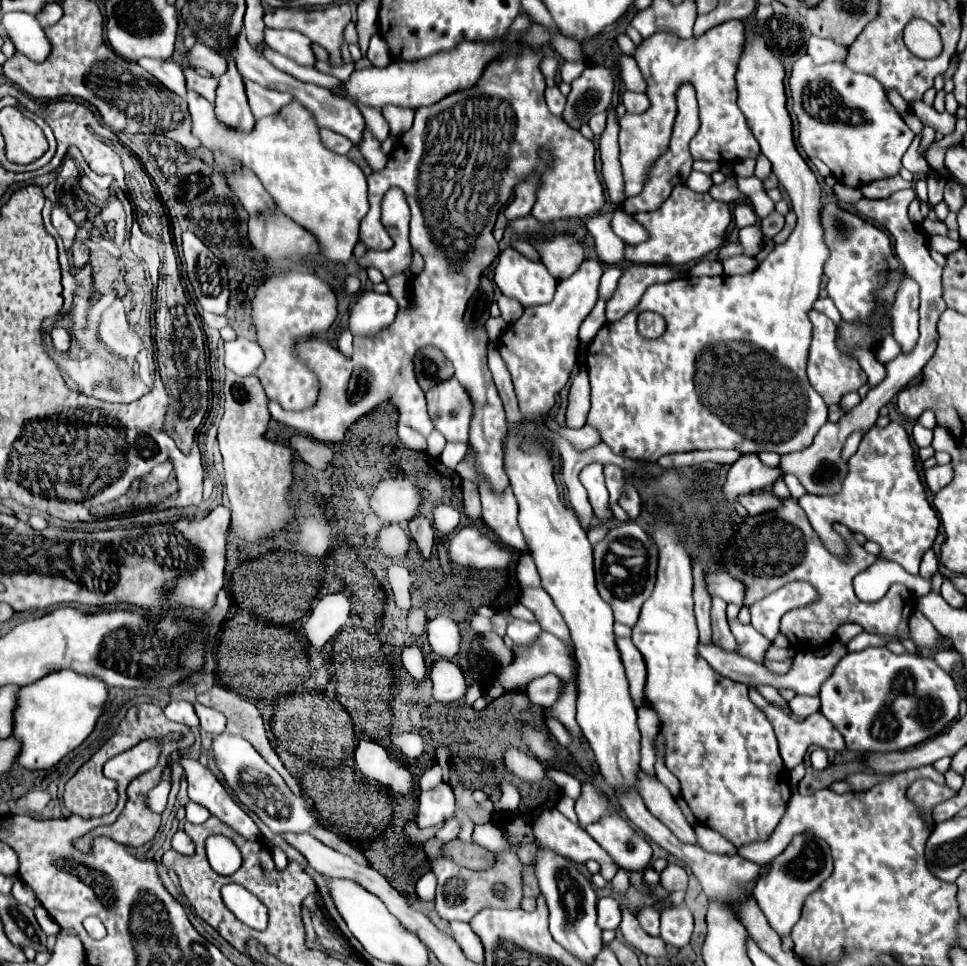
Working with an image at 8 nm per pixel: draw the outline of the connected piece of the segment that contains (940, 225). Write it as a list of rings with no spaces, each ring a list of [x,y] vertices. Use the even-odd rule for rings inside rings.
[[[926,218],[923,221],[922,226],[923,226],[924,231],[931,236],[934,236],[934,235],[947,236],[948,234],[948,228],[946,224],[942,221],[938,221],[938,220],[933,221]]]

